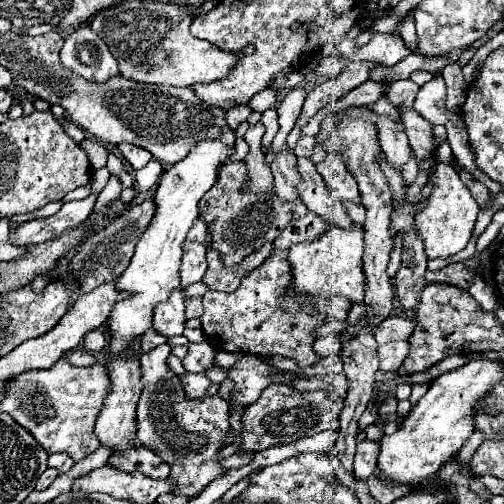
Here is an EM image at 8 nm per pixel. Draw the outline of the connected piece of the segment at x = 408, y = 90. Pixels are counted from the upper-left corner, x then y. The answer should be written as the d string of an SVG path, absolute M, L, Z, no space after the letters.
M399 79L389 85L389 99L395 107L399 107L399 105L411 107L417 91L419 91L419 87L411 79Z

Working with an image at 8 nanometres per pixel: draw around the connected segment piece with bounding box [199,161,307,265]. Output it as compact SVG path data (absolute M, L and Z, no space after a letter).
M245 161L227 163L215 187L199 201L199 217L209 227L209 245L219 253L225 265L237 265L243 257L259 251L265 241L273 241L289 223L291 219L299 219L307 213L307 207L301 199L295 201L281 201L275 193L247 193L243 189L247 185L247 165Z

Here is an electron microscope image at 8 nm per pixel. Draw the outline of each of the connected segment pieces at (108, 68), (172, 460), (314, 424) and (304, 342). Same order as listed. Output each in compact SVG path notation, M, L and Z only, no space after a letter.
M89 25L79 27L65 39L61 63L77 75L97 83L107 81L111 75L119 75L115 57Z
M159 345L139 357L143 371L143 393L137 405L137 437L141 443L155 451L165 463L171 465L169 481L177 485L175 495L197 495L213 479L221 477L225 469L219 465L221 439L229 429L229 407L219 395L187 399L179 377L167 367L171 347Z
M273 383L259 399L243 409L241 415L241 445L239 451L243 453L257 453L273 445L287 445L297 439L327 431L327 429L339 429L339 415L343 409L343 399L333 391L309 391L301 393L295 391L291 385L285 383Z
M273 249L269 259L259 265L259 269L247 273L233 293L207 291L203 295L205 313L201 315L201 329L217 351L249 353L259 357L281 355L293 359L301 369L311 367L321 359L313 351L317 327L323 327L331 319L347 321L351 303L341 297L335 297L335 301L333 297L323 297L323 301L315 301L315 309L319 309L319 313L307 313L307 309L303 309L303 313L287 313L285 309L279 309L279 297L287 293L287 285L291 283L291 265L283 263L285 259L287 251Z

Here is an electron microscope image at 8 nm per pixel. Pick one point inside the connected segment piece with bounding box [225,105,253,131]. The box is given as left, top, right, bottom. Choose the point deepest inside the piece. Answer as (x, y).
(235, 116)

